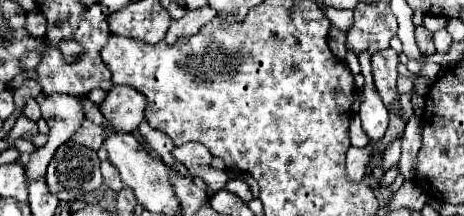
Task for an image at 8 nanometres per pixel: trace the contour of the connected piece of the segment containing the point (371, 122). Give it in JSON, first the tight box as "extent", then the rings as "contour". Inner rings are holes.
{"extent":[359,52,389,142],"contour":[[[361,52],[359,54],[359,64],[361,64],[361,74],[365,76],[365,86],[363,86],[363,98],[361,98],[361,108],[359,116],[363,122],[363,130],[373,142],[381,142],[389,124],[389,114],[385,104],[381,102],[375,86],[373,86],[373,72],[371,72],[371,54]]]}

